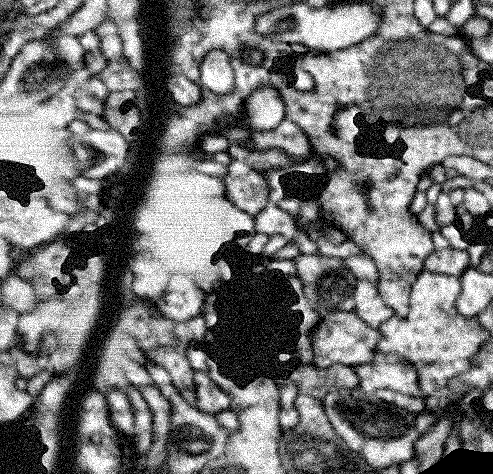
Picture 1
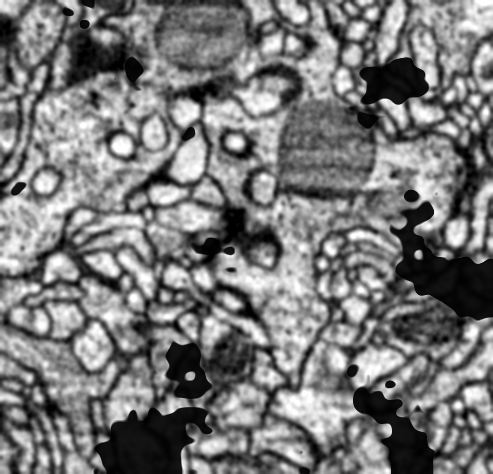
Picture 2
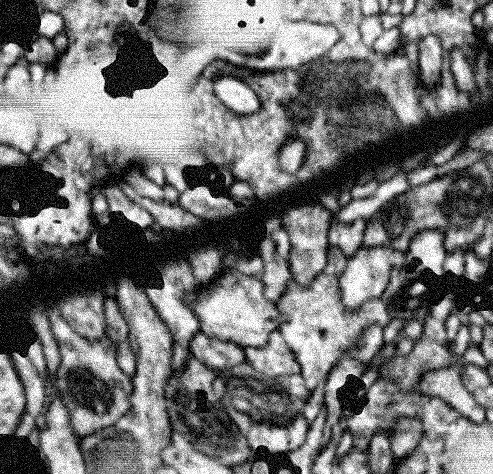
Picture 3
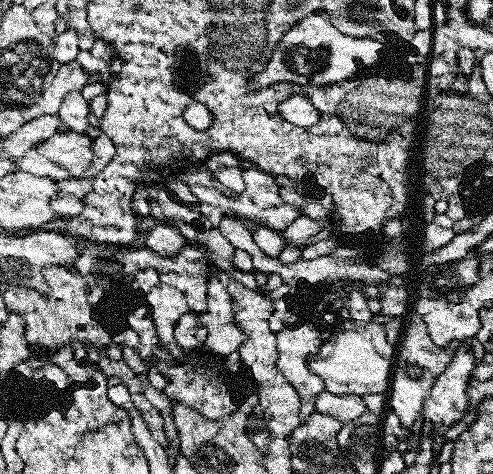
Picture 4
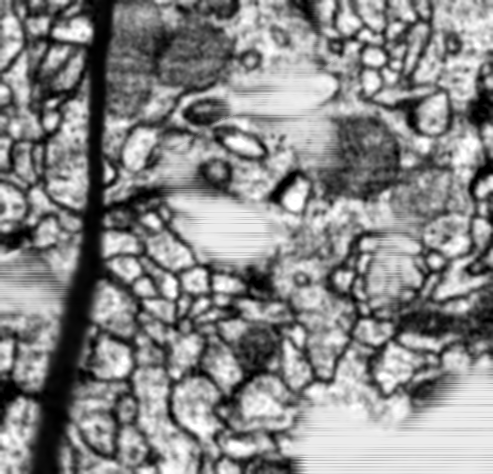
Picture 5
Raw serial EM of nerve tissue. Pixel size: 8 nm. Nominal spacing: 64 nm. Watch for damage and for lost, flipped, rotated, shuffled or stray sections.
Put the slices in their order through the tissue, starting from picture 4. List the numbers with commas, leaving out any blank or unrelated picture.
4, 3, 5, 1, 2

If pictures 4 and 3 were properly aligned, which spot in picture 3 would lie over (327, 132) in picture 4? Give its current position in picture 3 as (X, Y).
(259, 123)

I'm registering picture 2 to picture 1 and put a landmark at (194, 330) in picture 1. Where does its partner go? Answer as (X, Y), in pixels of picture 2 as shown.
(101, 382)

